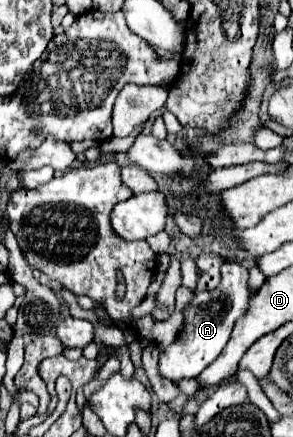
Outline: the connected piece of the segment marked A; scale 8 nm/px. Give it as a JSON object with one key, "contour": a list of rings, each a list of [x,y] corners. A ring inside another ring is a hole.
{"contour":[[[223,263],[221,275],[223,279],[217,289],[195,295],[191,309],[187,309],[187,327],[183,329],[183,333],[179,333],[179,341],[175,341],[175,345],[169,345],[169,349],[159,349],[159,371],[175,383],[185,377],[199,377],[199,373],[207,369],[225,349],[231,339],[235,321],[249,309],[249,301],[253,297],[253,291],[249,287],[249,271],[239,263]]]}

